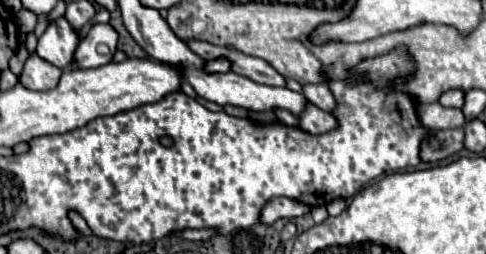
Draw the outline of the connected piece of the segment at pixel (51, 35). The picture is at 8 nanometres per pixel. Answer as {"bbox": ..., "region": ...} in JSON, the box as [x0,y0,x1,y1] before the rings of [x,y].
{"bbox":[36,17,78,69],"region":[[[62,17],[62,19],[56,19],[52,25],[48,25],[44,35],[38,39],[36,53],[44,61],[64,69],[70,65],[76,47],[78,47],[78,35]]]}

